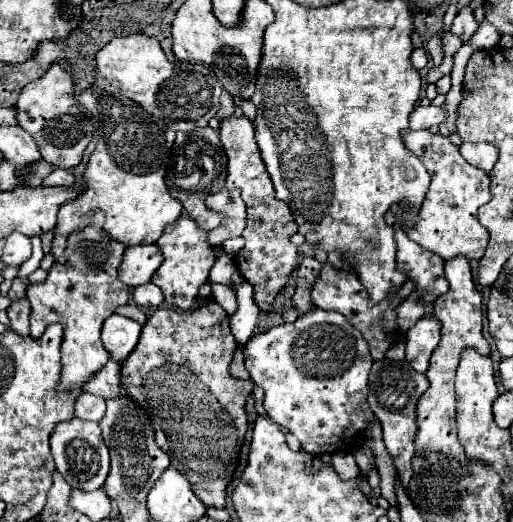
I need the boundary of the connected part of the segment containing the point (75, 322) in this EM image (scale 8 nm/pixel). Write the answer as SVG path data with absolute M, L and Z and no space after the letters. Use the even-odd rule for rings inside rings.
M100 209L90 211L90 217L86 219L90 223L82 231L70 233L68 237L66 263L54 263L42 283L30 283L26 289L26 297L32 305L30 337L40 337L52 323L60 323L64 327L62 379L58 383L60 391L72 389L74 385L82 387L84 381L106 365L108 353L100 339L100 327L104 319L110 317L120 305L126 305L130 297L130 289L118 279L118 267L126 247L104 233L104 215Z

